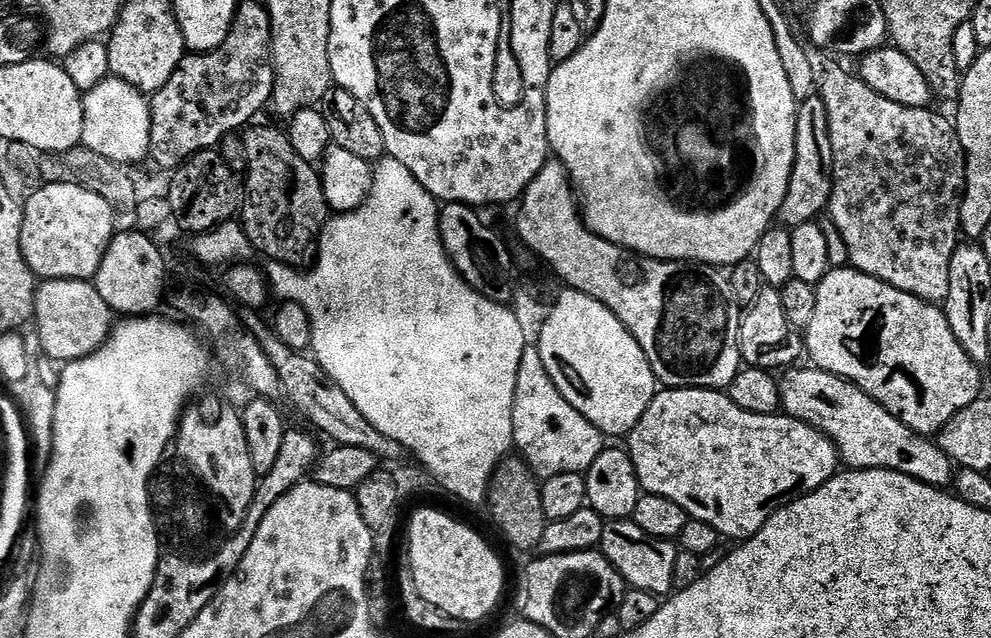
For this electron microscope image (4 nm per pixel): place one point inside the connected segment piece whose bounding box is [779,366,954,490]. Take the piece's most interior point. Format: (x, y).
(865, 435)

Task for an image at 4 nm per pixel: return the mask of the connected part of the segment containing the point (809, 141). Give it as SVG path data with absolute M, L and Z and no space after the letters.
M813 94L808 100L798 104L796 110L796 141L794 142L794 166L790 174L790 182L781 202L778 220L783 227L791 230L803 224L813 223L827 209L828 198L832 193L832 179L830 177L830 164L826 159L828 152L828 115L824 103L819 96Z

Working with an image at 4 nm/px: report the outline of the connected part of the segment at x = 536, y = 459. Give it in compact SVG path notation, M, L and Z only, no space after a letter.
M525 347L522 362L518 366L518 382L514 390L514 438L513 445L520 448L519 455L537 477L571 472L587 473L588 468L606 447L606 437L554 386L546 366L542 366L539 347Z

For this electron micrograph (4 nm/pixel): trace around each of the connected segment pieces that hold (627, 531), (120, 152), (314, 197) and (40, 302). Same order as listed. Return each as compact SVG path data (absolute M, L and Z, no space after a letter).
M609 520L602 530L599 551L618 570L628 588L646 590L661 598L673 591L674 558L678 548L673 541L654 538L654 534L646 534L642 526L631 520Z
M115 78L98 82L94 90L83 93L82 144L110 162L131 166L150 156L150 122L152 105L149 97L134 86Z
M251 125L244 133L242 142L242 154L246 158L248 166L244 188L240 198L240 217L238 222L251 242L255 253L259 252L268 257L273 263L281 263L289 266L301 263L310 246L315 245L330 216L330 209L322 194L322 186L319 171L299 158L293 147L290 146L288 135L283 129L272 126Z
M44 280L36 289L35 324L41 350L52 360L67 362L94 354L108 341L114 327L114 313L106 302L102 302L102 294L98 294L95 283L86 280Z

